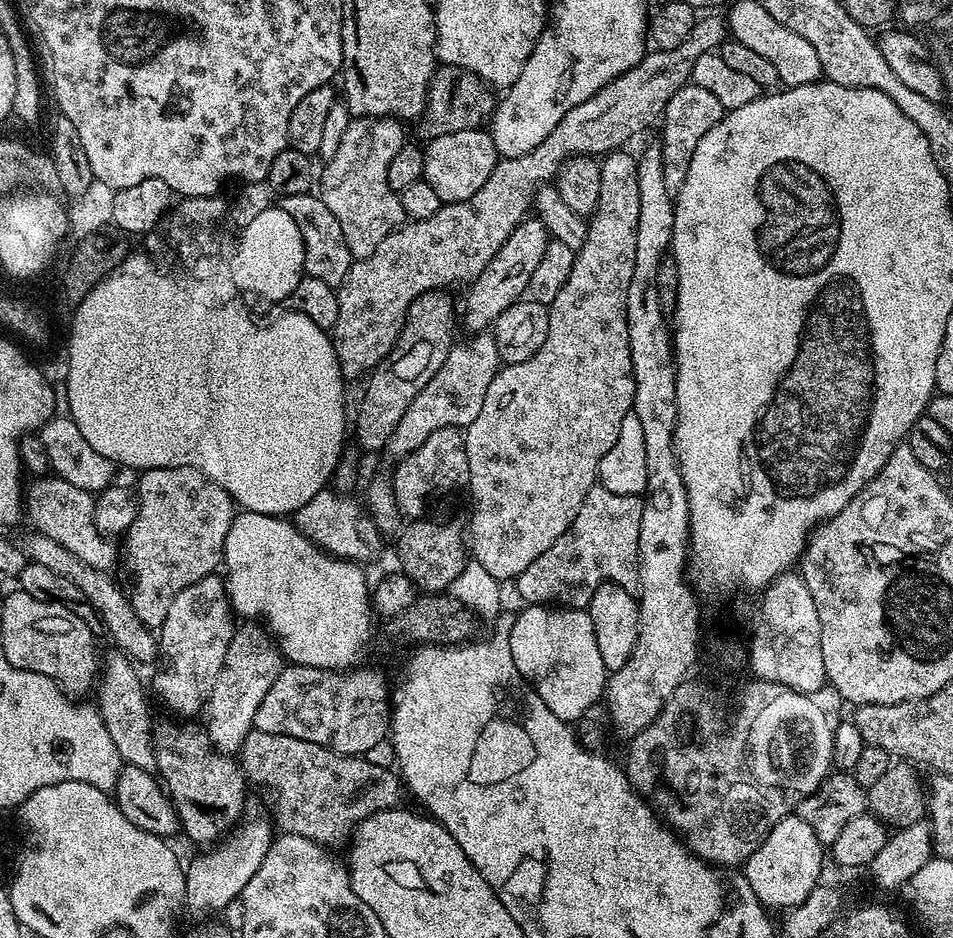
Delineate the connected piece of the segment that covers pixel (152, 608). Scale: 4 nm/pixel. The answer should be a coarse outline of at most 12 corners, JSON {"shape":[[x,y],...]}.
{"shape":[[190,466],[146,468],[122,556],[159,630],[221,567],[238,505]]}

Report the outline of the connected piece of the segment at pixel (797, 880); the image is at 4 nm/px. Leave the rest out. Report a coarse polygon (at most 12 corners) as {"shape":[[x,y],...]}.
{"shape":[[799,814],[767,829],[742,871],[765,909],[806,902],[825,845]]}

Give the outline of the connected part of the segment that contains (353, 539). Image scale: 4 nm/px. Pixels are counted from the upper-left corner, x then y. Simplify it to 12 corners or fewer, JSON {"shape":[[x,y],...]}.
{"shape":[[330,488],[292,521],[307,540],[353,563],[384,536],[363,505]]}

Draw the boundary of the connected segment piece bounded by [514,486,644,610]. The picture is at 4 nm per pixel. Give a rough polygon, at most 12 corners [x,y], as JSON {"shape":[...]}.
{"shape":[[588,491],[516,577],[525,605],[587,609],[640,582],[643,499]]}

